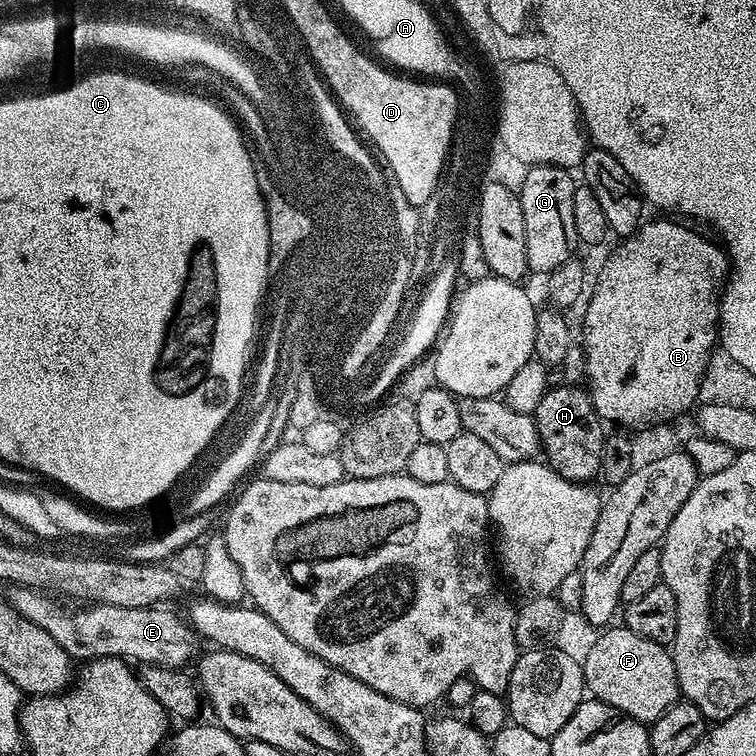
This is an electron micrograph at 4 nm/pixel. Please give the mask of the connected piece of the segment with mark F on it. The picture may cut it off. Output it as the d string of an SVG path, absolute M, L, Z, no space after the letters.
M609 626L603 629L583 666L585 689L595 699L634 718L639 724L651 726L681 699L671 651L663 644L642 638L642 634L634 634L629 628Z

